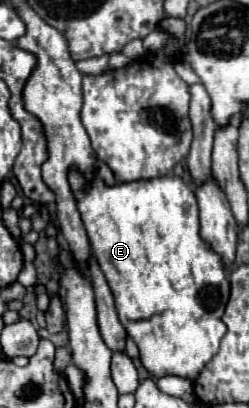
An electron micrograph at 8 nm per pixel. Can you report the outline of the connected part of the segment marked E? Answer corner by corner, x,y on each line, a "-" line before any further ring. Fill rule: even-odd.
70,170
70,186
90,238
92,256
114,294
122,326
140,350
142,366
152,378
180,376
196,380
204,366
216,356
218,344
226,334
222,314
230,294
230,282
226,278
222,258
212,252
198,234
196,196
178,176
138,180
110,188
102,178
94,178
94,182
88,184
78,170

